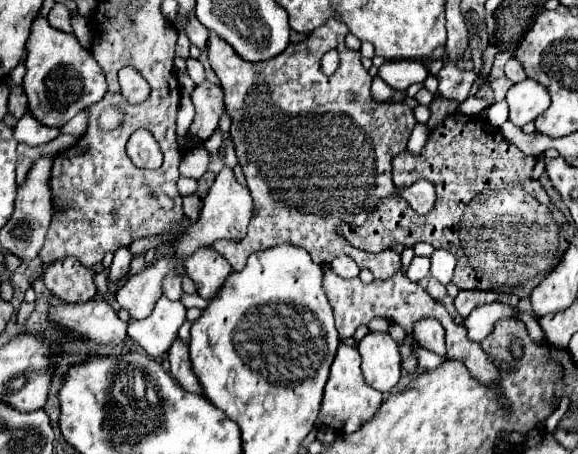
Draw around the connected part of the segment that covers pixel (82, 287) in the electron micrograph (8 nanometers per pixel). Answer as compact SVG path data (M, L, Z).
M74 256L48 264L42 280L56 298L68 304L82 304L98 296L94 286L94 270L84 268Z

